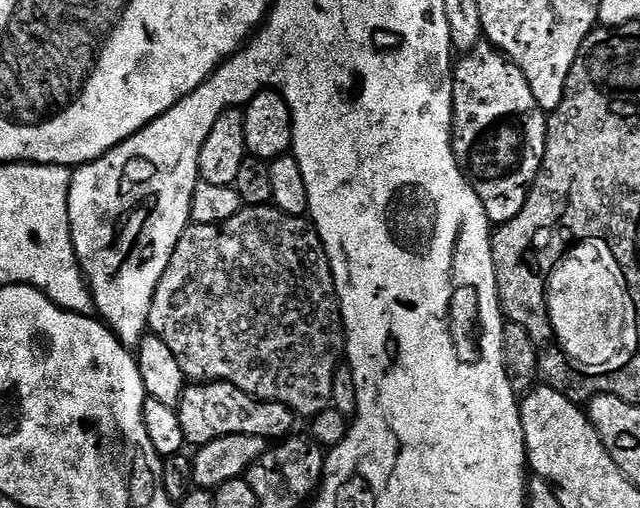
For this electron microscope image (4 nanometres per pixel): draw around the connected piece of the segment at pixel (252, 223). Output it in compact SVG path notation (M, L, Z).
M266 205L244 206L243 210L236 213L232 219L219 225L191 223L183 230L183 235L177 241L177 249L173 249L173 257L153 293L151 312L147 322L150 334L161 337L161 341L169 345L169 350L173 353L173 357L177 357L177 365L181 365L184 376L196 384L228 383L241 389L252 399L285 405L299 417L303 415L314 417L332 406L335 371L340 368L341 360L345 355L343 314L339 312L339 296L335 293L335 278L331 272L329 257L314 226L306 218L286 215L274 205Z

